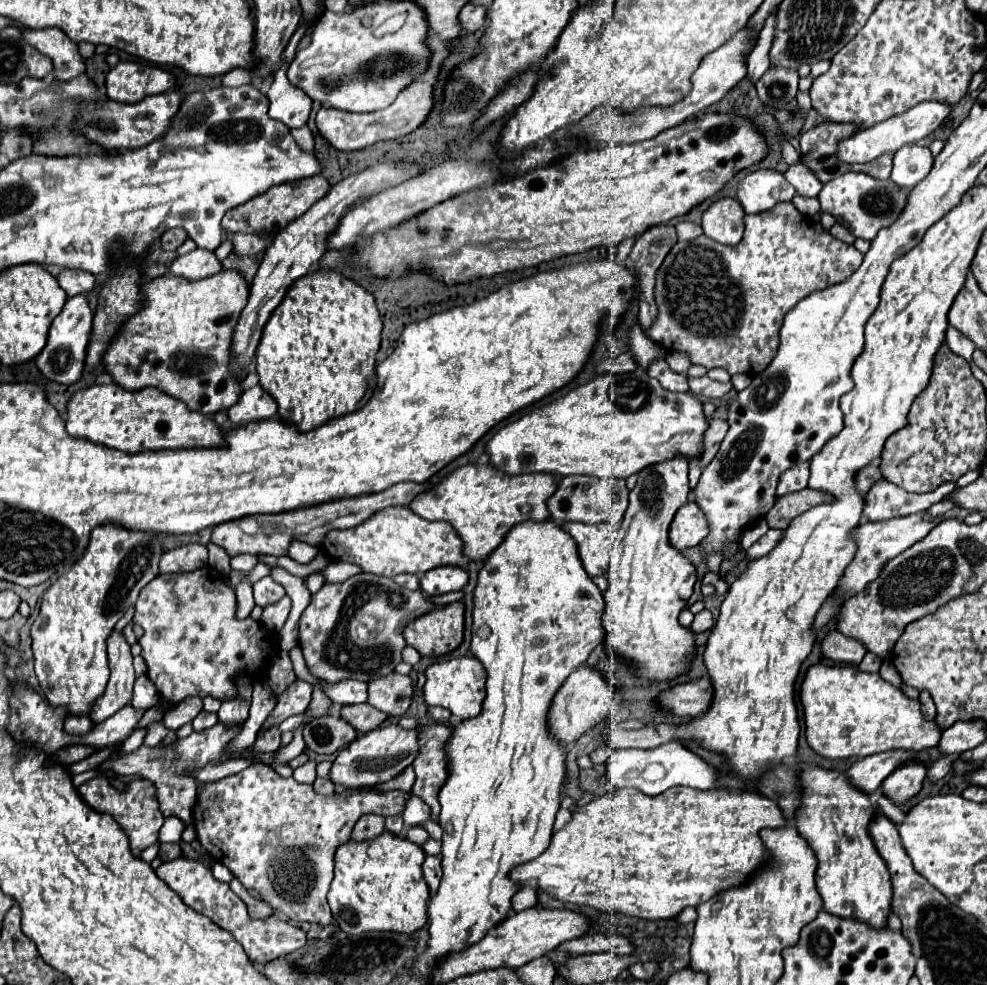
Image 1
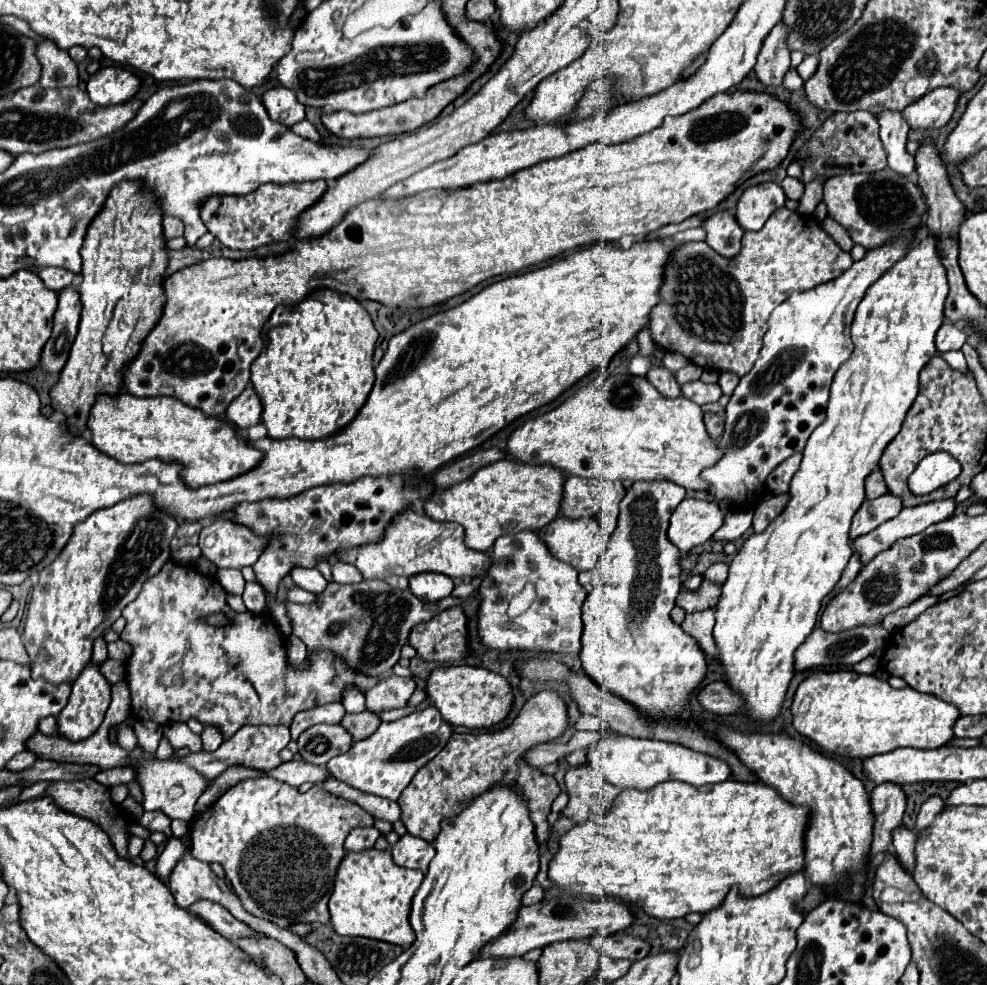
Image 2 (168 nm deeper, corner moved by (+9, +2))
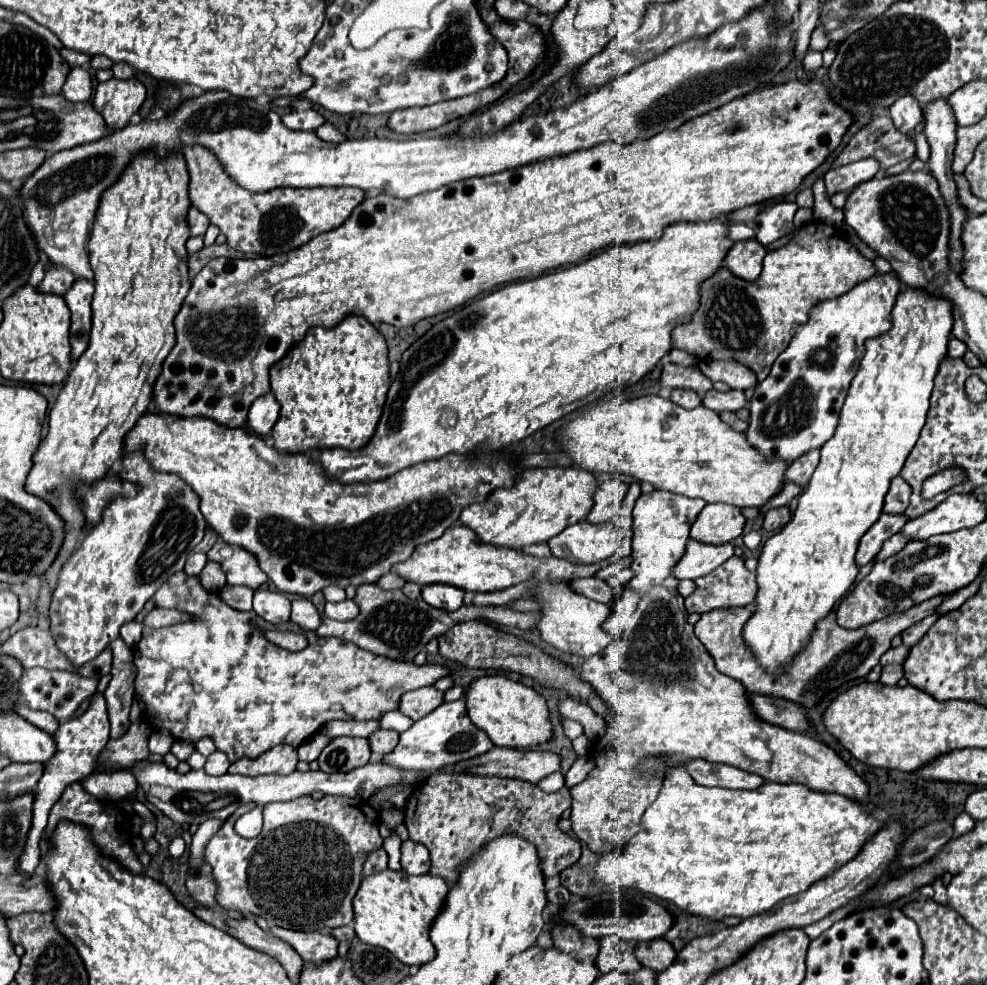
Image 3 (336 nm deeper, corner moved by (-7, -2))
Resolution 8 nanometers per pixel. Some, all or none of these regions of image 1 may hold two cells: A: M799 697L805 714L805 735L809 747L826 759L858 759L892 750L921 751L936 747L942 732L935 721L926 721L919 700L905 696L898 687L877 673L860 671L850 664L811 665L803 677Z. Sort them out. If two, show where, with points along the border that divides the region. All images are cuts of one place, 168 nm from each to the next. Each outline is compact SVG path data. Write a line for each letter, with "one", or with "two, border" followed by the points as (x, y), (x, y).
A: one

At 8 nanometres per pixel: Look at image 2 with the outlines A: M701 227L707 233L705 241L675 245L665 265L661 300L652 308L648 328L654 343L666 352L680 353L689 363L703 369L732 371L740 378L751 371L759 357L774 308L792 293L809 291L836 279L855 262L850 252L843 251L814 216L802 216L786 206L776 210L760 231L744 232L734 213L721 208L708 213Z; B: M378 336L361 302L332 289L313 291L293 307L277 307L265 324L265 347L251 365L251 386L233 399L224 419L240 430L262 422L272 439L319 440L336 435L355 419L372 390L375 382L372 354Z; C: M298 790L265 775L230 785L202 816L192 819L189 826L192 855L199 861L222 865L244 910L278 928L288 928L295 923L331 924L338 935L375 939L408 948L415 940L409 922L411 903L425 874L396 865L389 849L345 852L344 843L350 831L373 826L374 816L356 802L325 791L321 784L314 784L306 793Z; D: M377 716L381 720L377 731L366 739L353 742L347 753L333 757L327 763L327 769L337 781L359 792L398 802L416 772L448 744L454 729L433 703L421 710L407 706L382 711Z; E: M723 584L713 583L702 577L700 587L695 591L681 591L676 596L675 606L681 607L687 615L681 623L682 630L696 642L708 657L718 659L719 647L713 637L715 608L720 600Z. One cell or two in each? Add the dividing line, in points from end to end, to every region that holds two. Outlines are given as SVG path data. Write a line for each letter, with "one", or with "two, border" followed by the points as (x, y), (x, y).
A: two, border (744, 232), (741, 236), (739, 251), (731, 257), (722, 256), (704, 242)
B: two, border (252, 385), (261, 403), (261, 421)
C: two, border (345, 852), (337, 866), (331, 895), (328, 899), (331, 923)
D: two, border (414, 711), (395, 720), (381, 722)
E: two, border (714, 609), (707, 608), (687, 614)

